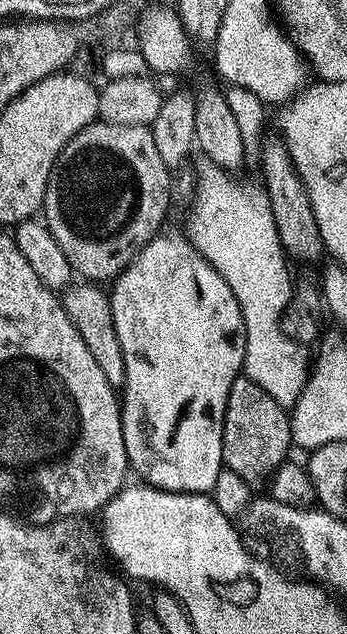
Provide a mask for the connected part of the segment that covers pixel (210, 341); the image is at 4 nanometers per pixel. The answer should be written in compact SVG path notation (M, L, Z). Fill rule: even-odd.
M168 230L154 236L110 287L114 329L126 357L120 420L128 462L135 474L137 471L144 475L145 484L162 491L208 493L224 467L224 400L233 379L242 374L246 333L242 330L238 301L218 269L194 249L187 234Z

